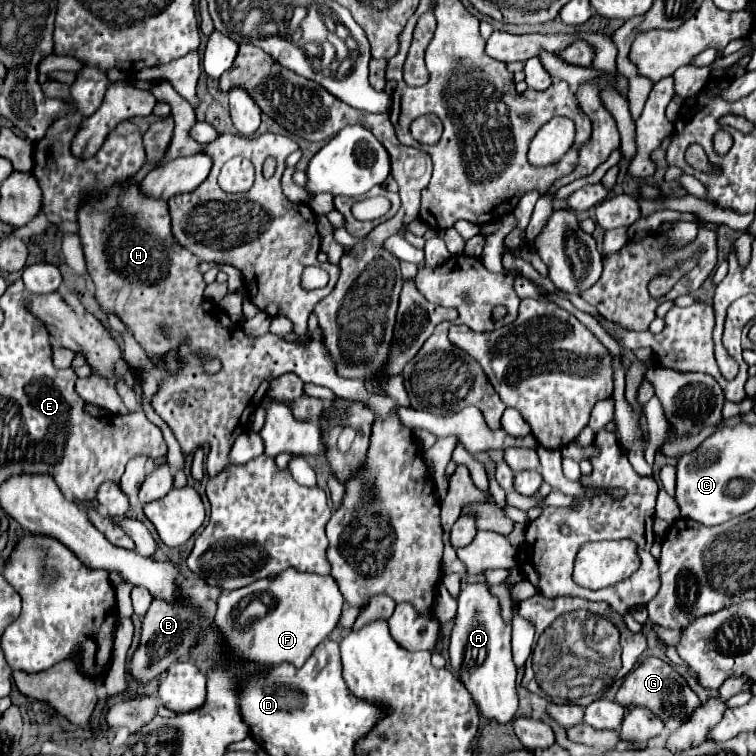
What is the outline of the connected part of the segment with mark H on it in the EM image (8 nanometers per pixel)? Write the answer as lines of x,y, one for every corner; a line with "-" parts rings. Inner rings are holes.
130,177
110,185
110,189
104,189
102,193
84,197
84,203
78,209
78,225
80,225
78,233
80,233
82,245
84,245
84,257
88,263
88,275
92,277
92,281
96,285
96,299
100,301
102,309
118,315
132,329
136,341
144,347
144,351
150,351
150,357
158,363
158,367
164,367
162,357
170,349
174,349
176,345
180,347
182,343
188,345
188,347
184,345
184,349
180,349
182,351
182,371
174,373
174,375
168,373
162,379
160,391
152,397
152,407
168,423
168,427
172,429
172,433
174,433
174,437
180,443
184,453
194,451
200,445
210,445
210,465
206,465
206,471
210,477
222,473
222,469
226,469
230,465
230,459
228,459
230,449
232,449
236,437
242,431
246,431
246,423
248,423
246,417
250,415
250,407
254,405
254,411
256,411
256,407
260,407
262,399
266,397
266,391
268,391
272,377
284,375
288,371
296,373
302,381
328,387
338,397
368,403
368,407
378,417
384,417
388,411
396,409
400,415
400,421
410,429
426,429
438,437
458,435
468,453
478,453
478,451
488,451
488,449
508,449
510,445
526,447
526,449
538,447
538,441
534,437
518,439
518,437
506,435
504,429
494,431
494,429
486,427
484,417
476,407
464,407
464,409
454,411
450,415
436,415
436,413
400,407
392,397
380,397
380,395
368,393
366,387
362,385
362,381
344,379
336,373
334,361
332,361
326,345
322,343
320,333
318,333
318,337
314,335
306,343
306,349
300,343
284,341
280,335
272,335
272,333
266,333
262,337
246,337
246,333
242,333
242,325
234,323
224,309
220,309
212,301
204,299
206,283
204,283
204,277
198,269
198,265
200,265
198,257
194,257
188,249
182,249
182,245
178,245
178,241
174,241
174,237
170,233
168,203
162,199
144,197
140,185
132,183
-
204,357
218,358
220,365
222,365
220,371
206,373
203,364
199,363

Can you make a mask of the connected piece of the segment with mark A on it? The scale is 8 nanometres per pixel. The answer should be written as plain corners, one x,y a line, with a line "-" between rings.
470,583
458,597
458,613
450,633
450,665
460,671
460,681
470,691
478,711
498,723
512,721
518,709
516,665
510,647
512,627
500,615
500,601
484,583

